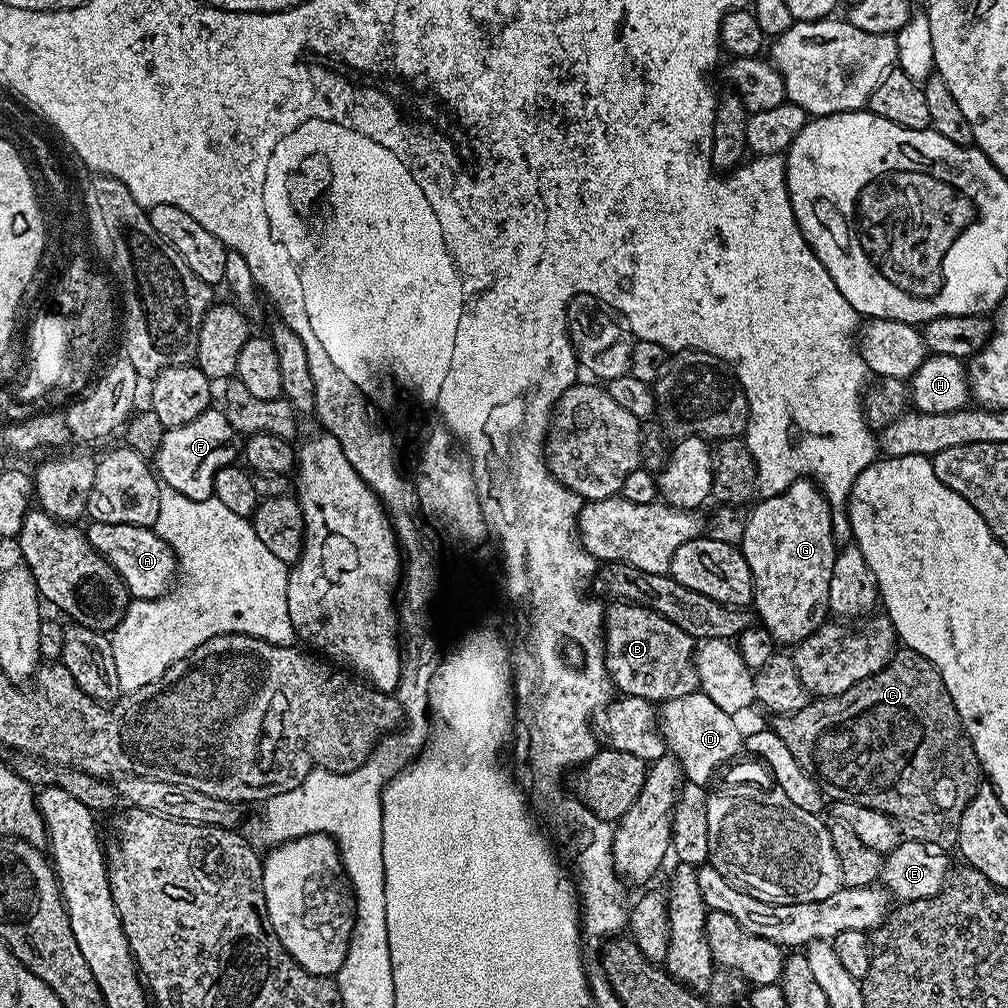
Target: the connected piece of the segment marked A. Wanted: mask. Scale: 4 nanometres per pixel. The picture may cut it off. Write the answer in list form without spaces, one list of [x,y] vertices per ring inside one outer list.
[[[92,520],[86,528],[90,546],[118,570],[124,585],[128,587],[128,595],[136,602],[155,602],[159,596],[165,595],[173,587],[178,576],[176,555],[172,548],[152,528],[142,526],[126,526],[114,522],[98,522]]]

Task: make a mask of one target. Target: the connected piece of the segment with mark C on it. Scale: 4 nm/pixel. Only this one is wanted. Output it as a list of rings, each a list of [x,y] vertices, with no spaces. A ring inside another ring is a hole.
[[[901,647],[888,661],[888,665],[882,670],[878,670],[878,674],[850,686],[850,690],[846,690],[837,696],[813,699],[802,710],[787,714],[776,714],[771,717],[771,720],[771,732],[778,734],[778,738],[782,738],[782,742],[786,742],[786,750],[790,750],[790,754],[794,754],[794,758],[800,763],[802,770],[806,770],[806,774],[814,778],[814,782],[829,801],[849,800],[858,806],[882,810],[882,814],[886,814],[900,825],[900,831],[907,839],[917,840],[923,844],[935,846],[940,850],[948,850],[951,844],[953,847],[959,841],[960,819],[966,810],[966,806],[981,787],[982,769],[980,759],[976,757],[974,746],[962,726],[958,710],[946,690],[946,682],[942,682],[942,674],[938,674],[936,667],[926,658],[922,658],[922,654],[913,652],[911,648]]]

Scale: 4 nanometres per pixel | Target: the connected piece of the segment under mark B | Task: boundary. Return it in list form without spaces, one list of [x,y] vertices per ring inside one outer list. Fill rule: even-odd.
[[[627,602],[609,603],[608,613],[603,613],[604,625],[604,661],[608,677],[615,691],[625,696],[637,696],[653,702],[663,702],[670,698],[682,698],[682,694],[697,691],[696,662],[694,659],[694,641],[686,630],[678,630],[662,614],[649,608]]]

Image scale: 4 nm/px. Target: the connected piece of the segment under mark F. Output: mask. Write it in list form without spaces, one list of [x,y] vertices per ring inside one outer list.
[[[211,406],[205,412],[198,414],[192,422],[165,431],[164,437],[160,439],[160,445],[156,447],[154,471],[163,487],[172,487],[178,494],[185,495],[186,498],[210,499],[213,497],[214,474],[218,474],[218,470],[222,470],[227,464],[233,463],[237,456],[238,433],[230,426],[230,422],[219,407]]]

